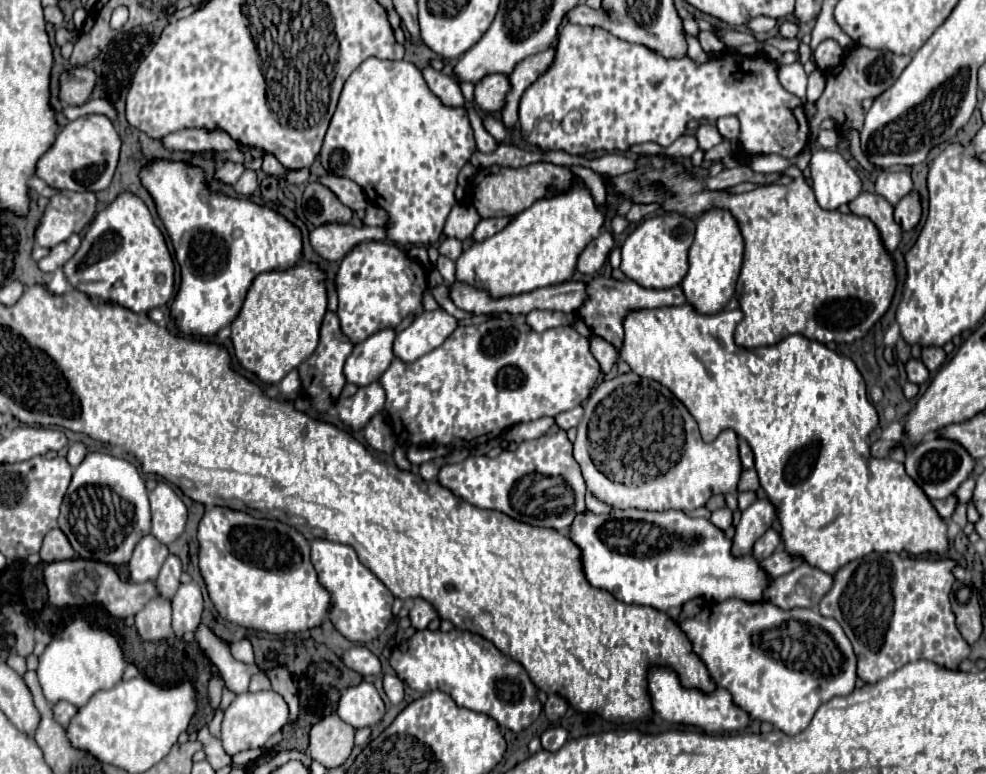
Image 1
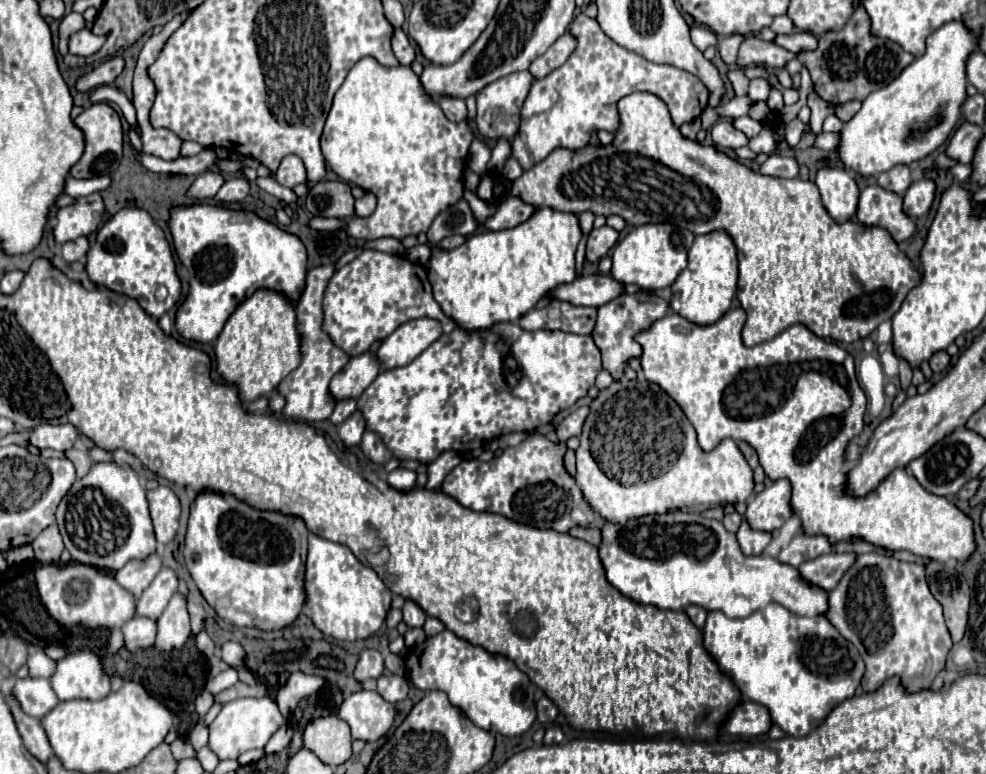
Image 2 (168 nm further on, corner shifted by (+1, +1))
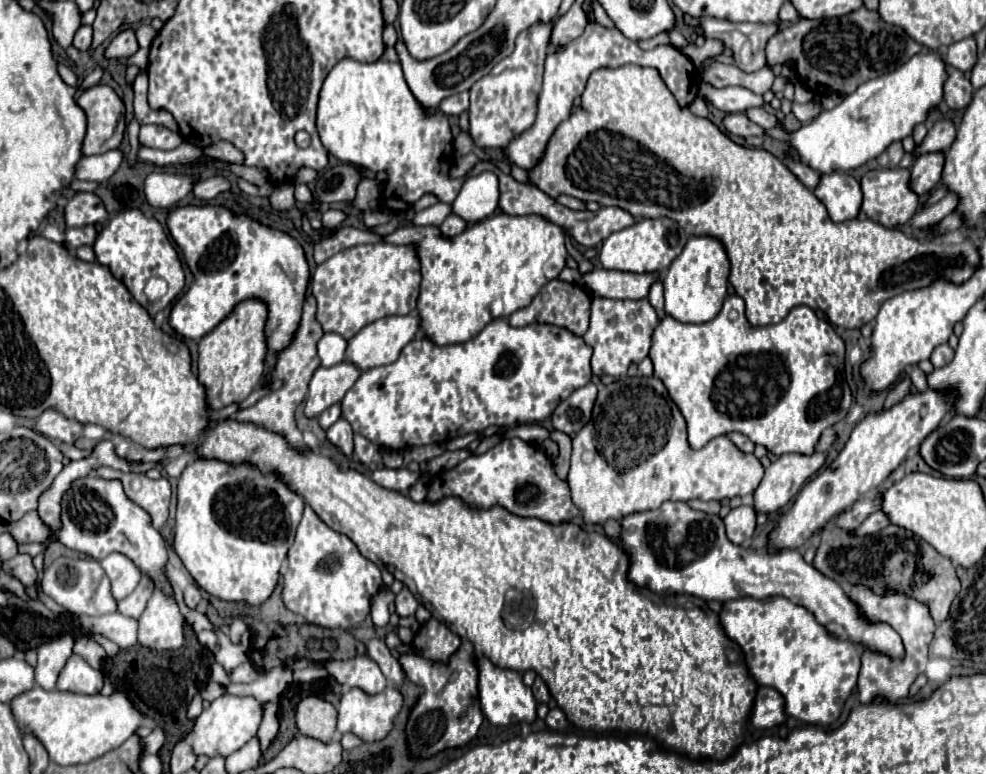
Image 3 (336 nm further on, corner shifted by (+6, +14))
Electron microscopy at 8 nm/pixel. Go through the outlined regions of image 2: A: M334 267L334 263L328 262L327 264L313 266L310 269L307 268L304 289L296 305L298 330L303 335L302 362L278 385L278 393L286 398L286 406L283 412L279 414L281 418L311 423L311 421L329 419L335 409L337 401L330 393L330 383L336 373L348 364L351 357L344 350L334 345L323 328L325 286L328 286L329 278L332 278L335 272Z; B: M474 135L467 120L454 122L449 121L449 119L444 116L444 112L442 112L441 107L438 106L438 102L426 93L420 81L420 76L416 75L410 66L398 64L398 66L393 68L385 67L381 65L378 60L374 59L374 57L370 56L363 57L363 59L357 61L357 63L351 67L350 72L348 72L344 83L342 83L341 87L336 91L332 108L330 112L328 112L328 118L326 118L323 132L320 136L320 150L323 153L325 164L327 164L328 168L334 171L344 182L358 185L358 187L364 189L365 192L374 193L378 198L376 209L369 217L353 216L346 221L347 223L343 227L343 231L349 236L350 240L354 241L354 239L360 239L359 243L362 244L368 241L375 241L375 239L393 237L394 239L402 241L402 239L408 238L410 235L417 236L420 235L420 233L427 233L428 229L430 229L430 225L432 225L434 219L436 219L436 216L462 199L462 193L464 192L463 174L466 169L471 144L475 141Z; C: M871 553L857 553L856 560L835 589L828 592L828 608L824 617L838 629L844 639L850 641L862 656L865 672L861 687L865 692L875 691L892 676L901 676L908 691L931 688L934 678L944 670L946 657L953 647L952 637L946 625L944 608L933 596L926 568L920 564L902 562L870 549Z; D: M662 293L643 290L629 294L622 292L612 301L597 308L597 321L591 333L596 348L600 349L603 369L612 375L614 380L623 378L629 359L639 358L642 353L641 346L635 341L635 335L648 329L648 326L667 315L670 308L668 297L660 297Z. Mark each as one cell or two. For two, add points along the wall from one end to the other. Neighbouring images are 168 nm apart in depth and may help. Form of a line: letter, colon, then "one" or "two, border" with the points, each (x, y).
A: one
B: one
C: one
D: one

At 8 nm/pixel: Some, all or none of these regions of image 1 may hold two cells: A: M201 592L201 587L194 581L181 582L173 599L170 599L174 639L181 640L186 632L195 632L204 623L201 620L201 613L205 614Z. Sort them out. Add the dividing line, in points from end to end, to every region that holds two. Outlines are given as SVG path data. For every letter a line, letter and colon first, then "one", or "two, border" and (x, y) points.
A: one

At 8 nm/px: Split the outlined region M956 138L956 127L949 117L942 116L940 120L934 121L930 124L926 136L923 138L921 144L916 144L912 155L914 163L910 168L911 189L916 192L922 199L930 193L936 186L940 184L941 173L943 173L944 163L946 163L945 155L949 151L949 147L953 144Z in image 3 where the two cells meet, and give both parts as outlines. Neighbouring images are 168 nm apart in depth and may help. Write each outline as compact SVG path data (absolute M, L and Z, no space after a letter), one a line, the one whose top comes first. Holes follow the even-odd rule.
M942 116L940 120L930 124L926 136L921 144L916 144L912 155L914 159L929 152L949 151L949 147L956 138L956 127L949 117Z
M929 152L914 159L910 168L910 186L922 199L940 184L945 155L943 152Z

